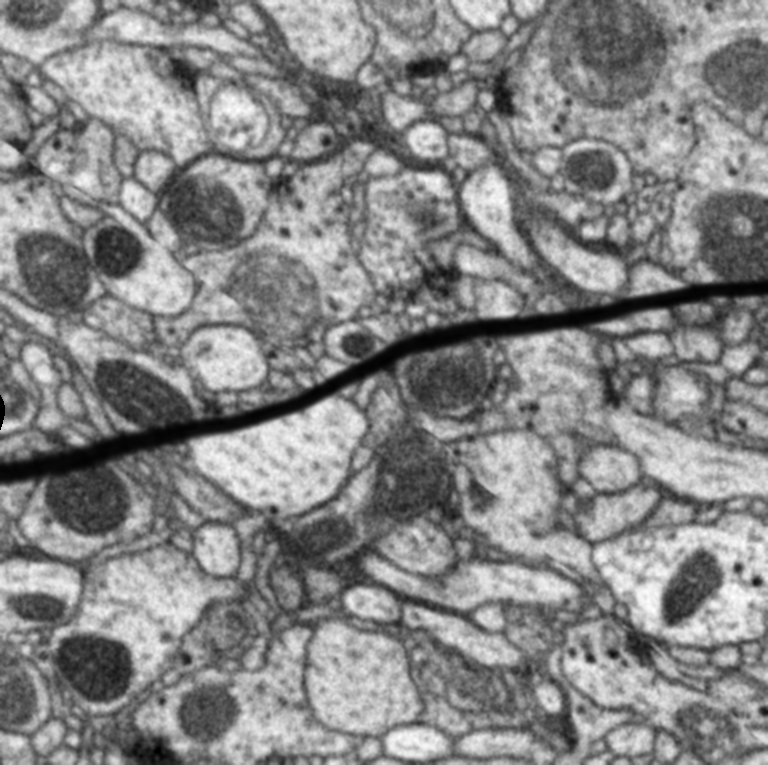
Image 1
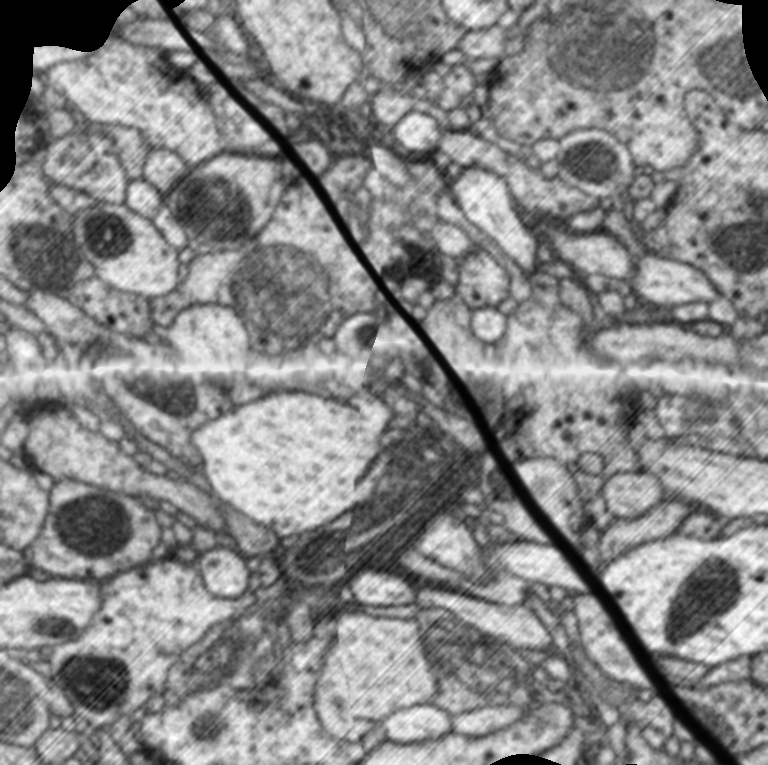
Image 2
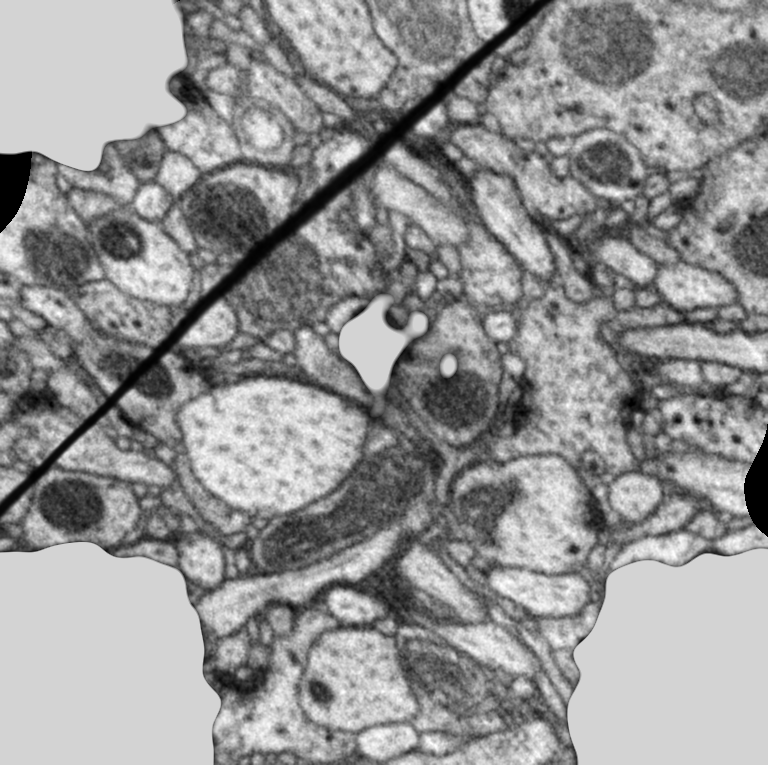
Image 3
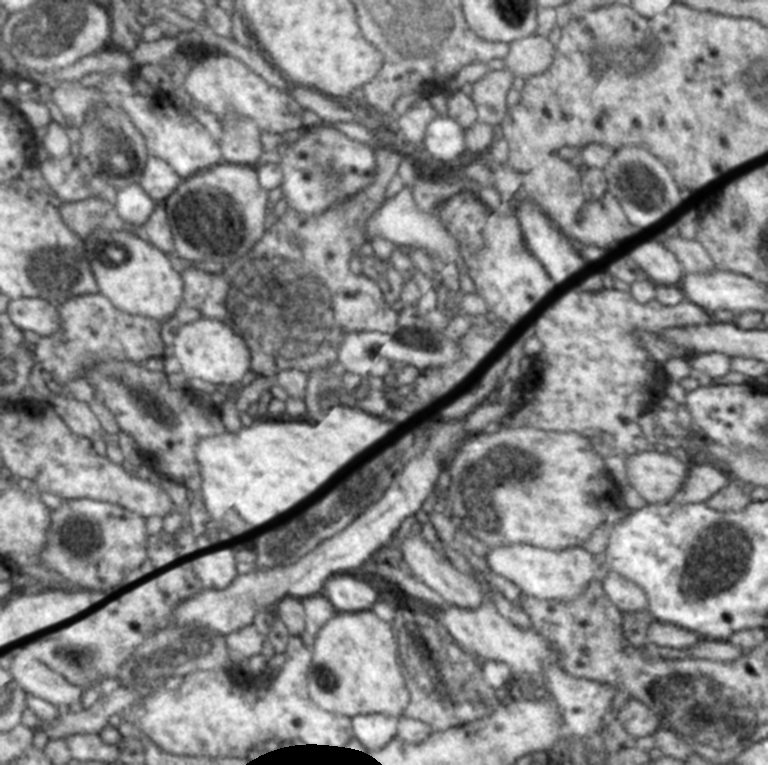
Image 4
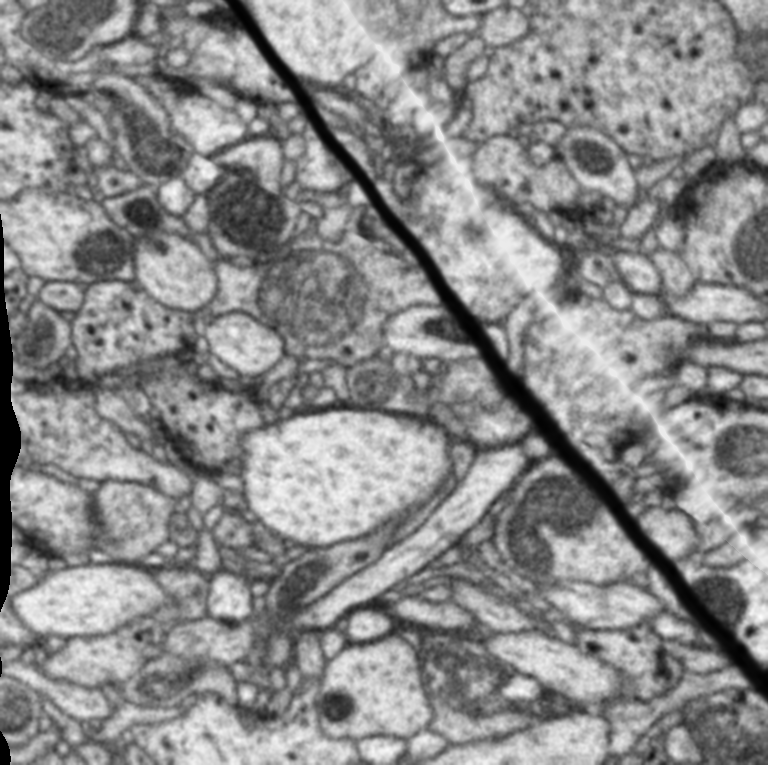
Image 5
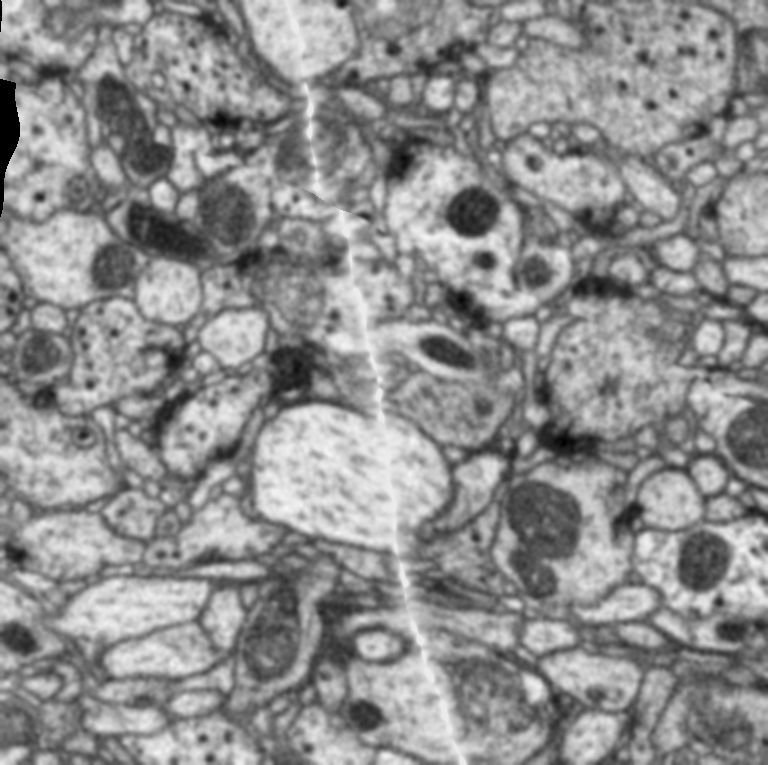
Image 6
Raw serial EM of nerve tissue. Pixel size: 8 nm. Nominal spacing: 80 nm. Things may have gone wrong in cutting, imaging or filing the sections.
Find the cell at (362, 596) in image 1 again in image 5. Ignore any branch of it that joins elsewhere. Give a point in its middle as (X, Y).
(366, 626)

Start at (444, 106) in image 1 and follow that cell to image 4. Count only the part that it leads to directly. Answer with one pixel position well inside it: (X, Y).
(489, 94)

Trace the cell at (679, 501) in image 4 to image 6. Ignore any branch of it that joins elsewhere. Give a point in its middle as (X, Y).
(711, 478)

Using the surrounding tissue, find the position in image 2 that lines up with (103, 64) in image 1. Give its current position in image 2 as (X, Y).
(109, 71)

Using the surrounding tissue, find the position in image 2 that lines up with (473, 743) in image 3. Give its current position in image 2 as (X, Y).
(498, 724)

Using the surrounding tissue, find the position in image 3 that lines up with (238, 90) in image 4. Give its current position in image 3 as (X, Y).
(263, 87)

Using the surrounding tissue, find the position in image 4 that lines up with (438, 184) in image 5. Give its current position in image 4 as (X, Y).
(459, 208)

